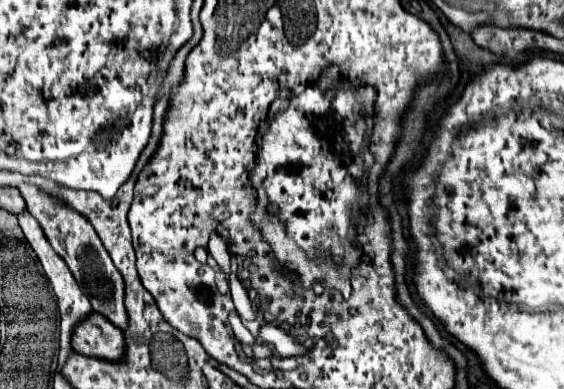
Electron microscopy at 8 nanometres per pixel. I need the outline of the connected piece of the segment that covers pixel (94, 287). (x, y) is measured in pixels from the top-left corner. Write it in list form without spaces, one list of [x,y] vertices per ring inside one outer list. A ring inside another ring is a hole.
[[[23,185],[23,189],[19,189],[19,191],[27,203],[29,213],[39,221],[51,247],[67,263],[77,285],[91,301],[93,309],[97,313],[101,313],[103,317],[107,317],[115,327],[125,331],[129,327],[129,317],[127,317],[127,309],[125,309],[125,283],[123,283],[123,277],[117,271],[117,267],[111,263],[109,253],[105,251],[101,239],[97,237],[97,233],[89,225],[89,221],[85,221],[85,217],[81,217],[79,213],[65,209],[63,205],[59,205],[59,201],[55,201],[53,197],[47,197],[45,193],[37,191],[35,187]]]

